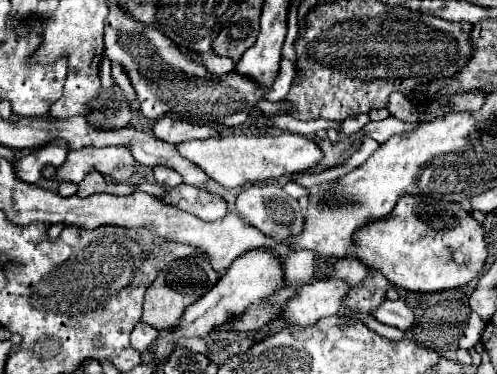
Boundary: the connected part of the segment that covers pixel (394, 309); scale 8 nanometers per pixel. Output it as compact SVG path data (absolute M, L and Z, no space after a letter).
M386 300L378 310L376 310L376 316L374 316L378 322L382 324L390 324L390 326L396 326L400 330L410 330L414 326L414 310L406 304L406 300Z

